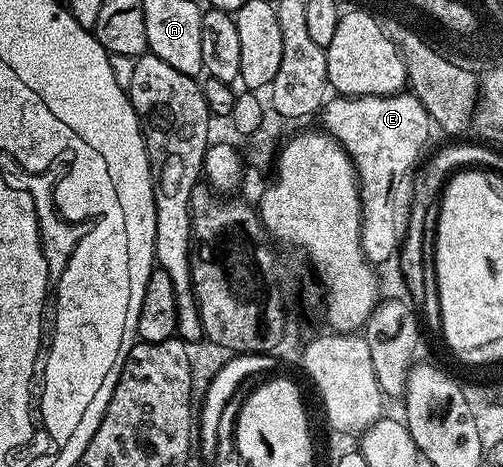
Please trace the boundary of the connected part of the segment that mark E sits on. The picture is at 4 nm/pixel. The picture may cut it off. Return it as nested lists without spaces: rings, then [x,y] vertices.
[[[400,92],[385,96],[332,97],[321,111],[322,118],[322,129],[343,145],[343,150],[351,157],[351,162],[355,166],[355,175],[359,178],[359,202],[363,206],[361,224],[363,255],[372,264],[387,262],[390,258],[392,261],[401,245],[401,222],[400,219],[399,222],[395,219],[395,193],[398,192],[399,185],[406,180],[407,173],[411,169],[414,171],[420,161],[419,153],[422,152],[431,130],[433,131],[431,117],[425,112],[416,94]]]

